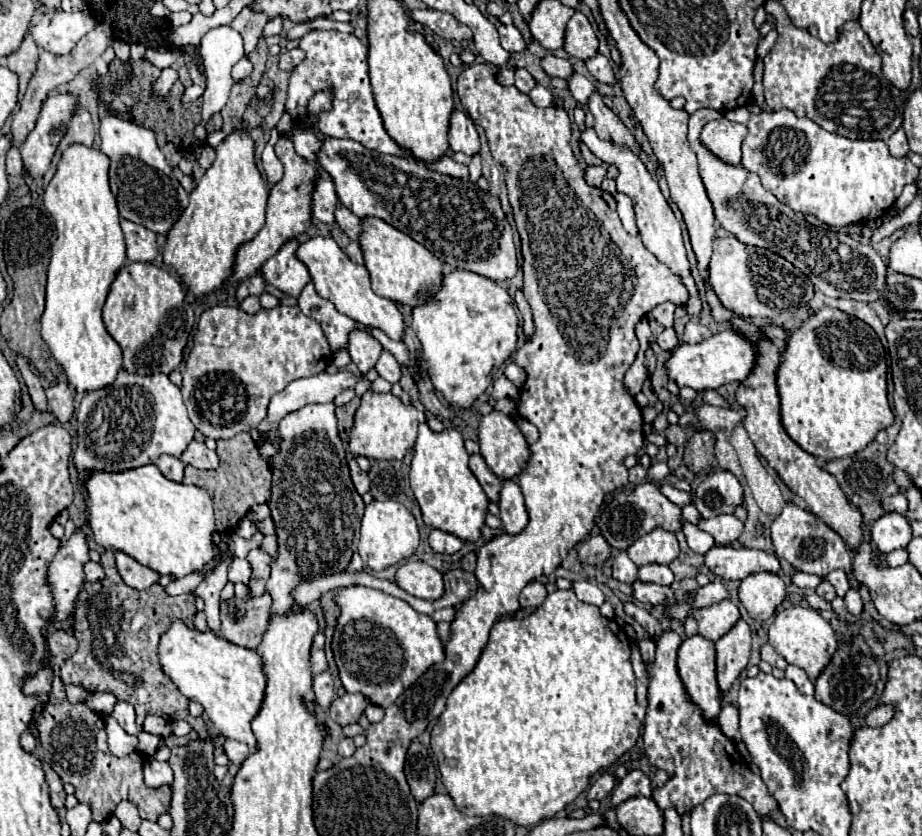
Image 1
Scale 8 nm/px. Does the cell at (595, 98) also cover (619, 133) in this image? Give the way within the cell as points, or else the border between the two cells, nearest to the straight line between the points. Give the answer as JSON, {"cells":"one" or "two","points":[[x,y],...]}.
{"cells":"one","points":[[599,114]]}

